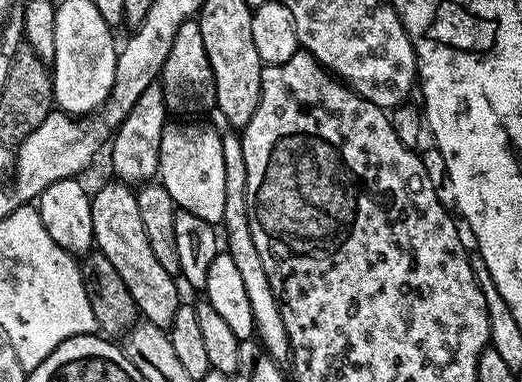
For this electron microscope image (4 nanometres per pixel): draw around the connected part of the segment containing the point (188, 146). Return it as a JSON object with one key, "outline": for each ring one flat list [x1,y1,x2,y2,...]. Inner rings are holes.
{"outline":[[170,122,166,124,159,147,159,168,160,183,166,186,166,190,169,191,181,211,195,214,213,226,219,225,223,221,225,206,230,202,230,193,226,188,224,152,220,132,217,129,202,126,200,122]]}

